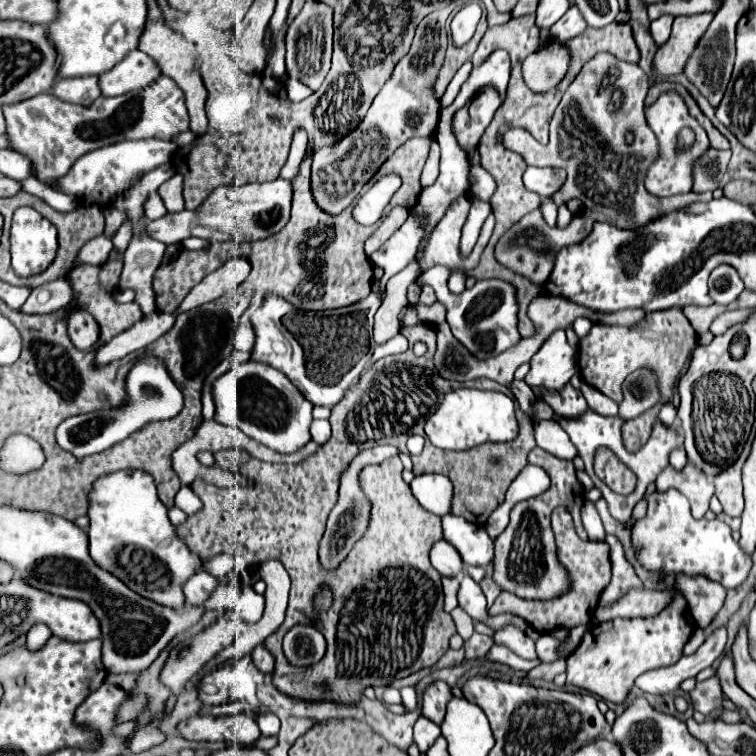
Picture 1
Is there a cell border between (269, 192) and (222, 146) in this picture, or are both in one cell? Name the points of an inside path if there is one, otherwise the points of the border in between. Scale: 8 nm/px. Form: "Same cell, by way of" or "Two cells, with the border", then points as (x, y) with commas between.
Two cells, with the border (237, 187), (242, 187), (242, 185), (247, 185), (250, 183), (270, 182), (279, 178)

